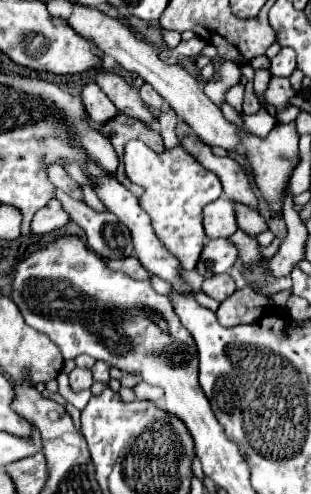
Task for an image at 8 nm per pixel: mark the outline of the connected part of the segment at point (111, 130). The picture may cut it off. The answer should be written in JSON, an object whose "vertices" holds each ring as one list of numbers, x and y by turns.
{"vertices":[[116,114,112,120,102,124,98,130,100,130,102,136,112,140,112,146,114,146,120,160,122,160,124,144,130,138,138,138,138,140,146,142,146,146,150,146,152,150,164,150,162,136,160,136,160,132,156,128,148,128,142,120,126,116,126,114]]}

